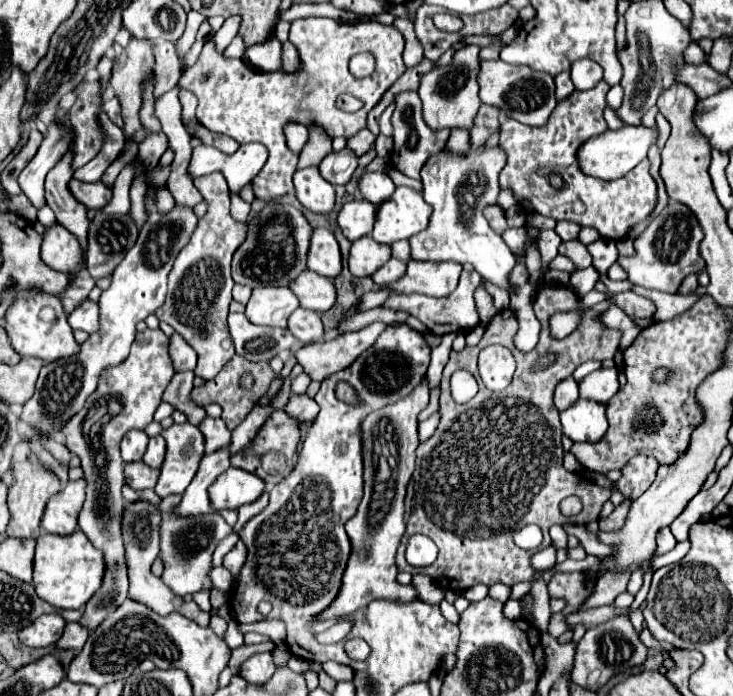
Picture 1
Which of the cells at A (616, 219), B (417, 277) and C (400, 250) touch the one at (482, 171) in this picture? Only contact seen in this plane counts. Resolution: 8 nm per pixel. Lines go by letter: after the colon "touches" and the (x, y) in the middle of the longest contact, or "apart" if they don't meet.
A: touches (502, 167)
B: touches (438, 261)
C: touches (410, 249)

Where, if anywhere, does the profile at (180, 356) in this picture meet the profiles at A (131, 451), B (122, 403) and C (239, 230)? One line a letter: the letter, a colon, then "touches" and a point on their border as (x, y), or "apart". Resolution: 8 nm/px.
A: apart
B: touches (170, 356)
C: touches (190, 346)

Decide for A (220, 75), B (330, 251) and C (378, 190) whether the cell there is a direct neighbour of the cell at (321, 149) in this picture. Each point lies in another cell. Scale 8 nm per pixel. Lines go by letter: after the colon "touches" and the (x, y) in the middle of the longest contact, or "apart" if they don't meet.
A: touches (322, 130)
B: apart
C: apart

